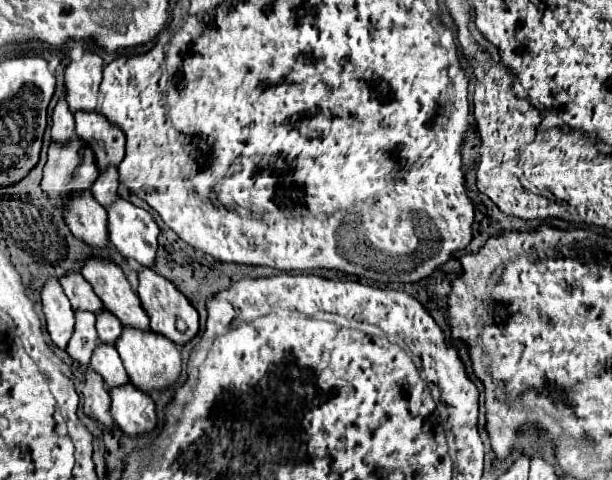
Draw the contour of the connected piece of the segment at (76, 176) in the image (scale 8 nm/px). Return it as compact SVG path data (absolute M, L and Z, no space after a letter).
M72 138L66 144L52 142L44 164L42 188L48 192L52 204L60 206L64 194L88 188L96 180L96 172L94 150L84 140Z

